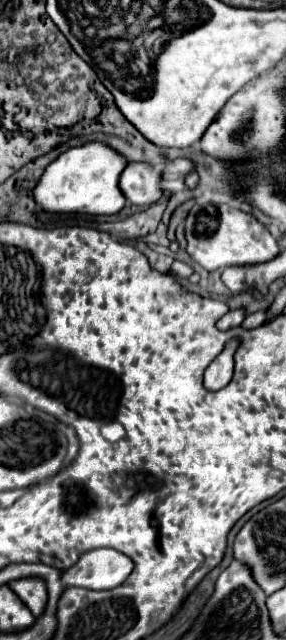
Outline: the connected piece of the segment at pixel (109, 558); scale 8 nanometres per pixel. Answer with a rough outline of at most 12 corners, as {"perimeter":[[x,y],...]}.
{"perimeter":[[95,549],[65,571],[63,585],[113,589],[133,571],[115,549]]}

